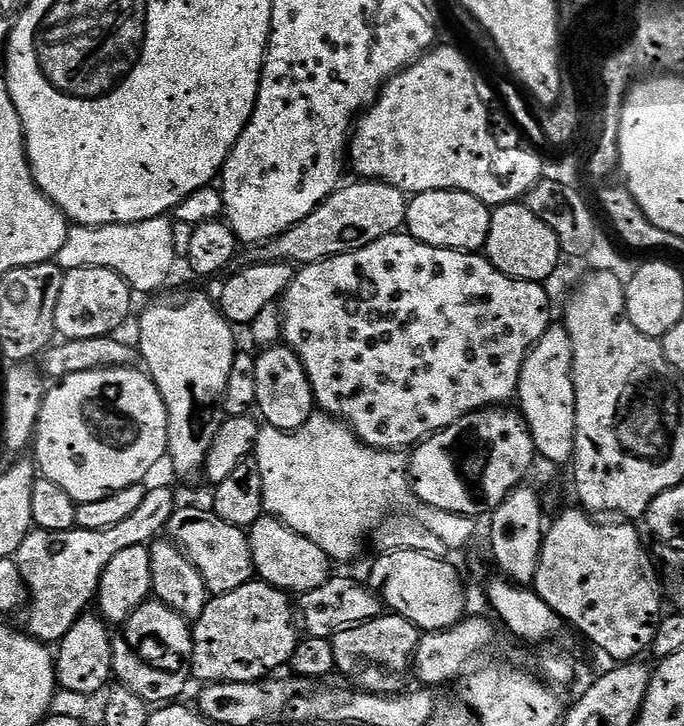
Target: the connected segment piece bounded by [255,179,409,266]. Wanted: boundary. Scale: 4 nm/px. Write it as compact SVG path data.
M361 179L356 183L360 184L345 183L337 188L316 207L314 214L306 214L302 222L290 226L290 230L286 230L278 238L269 240L267 244L259 245L255 249L255 259L260 262L282 260L293 266L303 266L329 260L338 254L350 254L354 250L362 250L370 246L370 242L378 242L378 238L397 235L405 227L404 219L408 213L409 197L402 189L383 184L380 180Z

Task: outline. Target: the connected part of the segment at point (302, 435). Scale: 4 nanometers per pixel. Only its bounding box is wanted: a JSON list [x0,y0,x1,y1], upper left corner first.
[254,414,414,562]

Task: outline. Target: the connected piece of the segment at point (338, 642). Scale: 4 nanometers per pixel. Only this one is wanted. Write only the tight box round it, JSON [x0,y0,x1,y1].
[332,614,421,696]

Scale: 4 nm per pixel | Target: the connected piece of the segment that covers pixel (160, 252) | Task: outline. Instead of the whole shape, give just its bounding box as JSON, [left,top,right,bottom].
[55,216,176,293]

